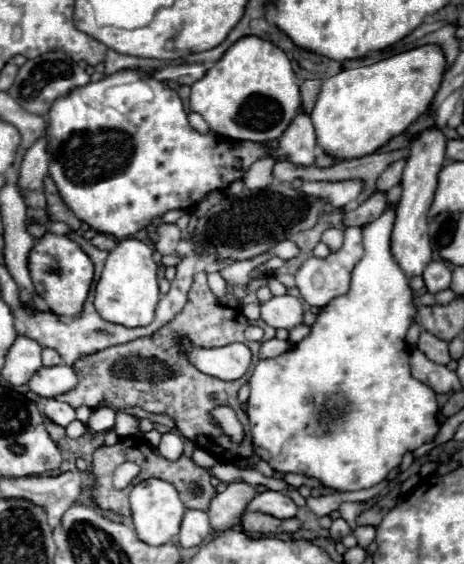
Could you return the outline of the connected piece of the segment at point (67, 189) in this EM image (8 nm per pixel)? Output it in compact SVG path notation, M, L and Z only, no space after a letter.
M131 71L113 73L97 83L89 83L73 89L69 95L57 99L47 115L47 137L51 151L51 167L49 175L57 183L57 189L69 209L85 221L89 227L99 233L111 233L115 237L129 237L135 231L149 225L149 221L157 215L165 215L171 209L189 209L197 205L207 193L215 189L229 187L231 181L243 177L247 167L265 153L271 153L275 159L289 159L297 165L315 165L315 129L303 111L291 121L287 131L281 135L279 151L271 151L259 143L237 141L233 147L227 145L223 137L201 135L189 127L187 115L183 111L181 99L177 91L169 85L145 77L145 83L153 91L151 101L141 101L131 107L131 111L121 113L117 107L107 103L107 91L117 85L129 85L137 79L143 79Z

